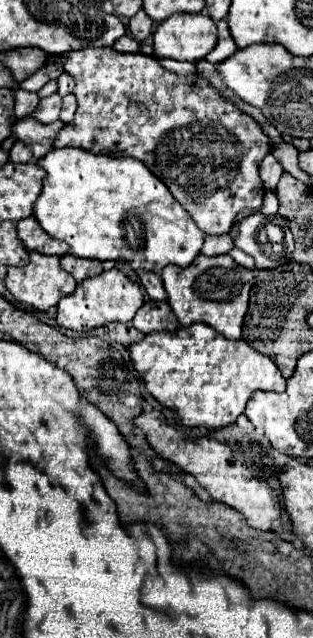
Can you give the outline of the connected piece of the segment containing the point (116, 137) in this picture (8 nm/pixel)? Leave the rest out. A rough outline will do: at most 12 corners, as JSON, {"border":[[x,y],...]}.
{"border":[[69,51],[55,147],[133,157],[207,235],[263,205],[261,125],[199,75]]}

